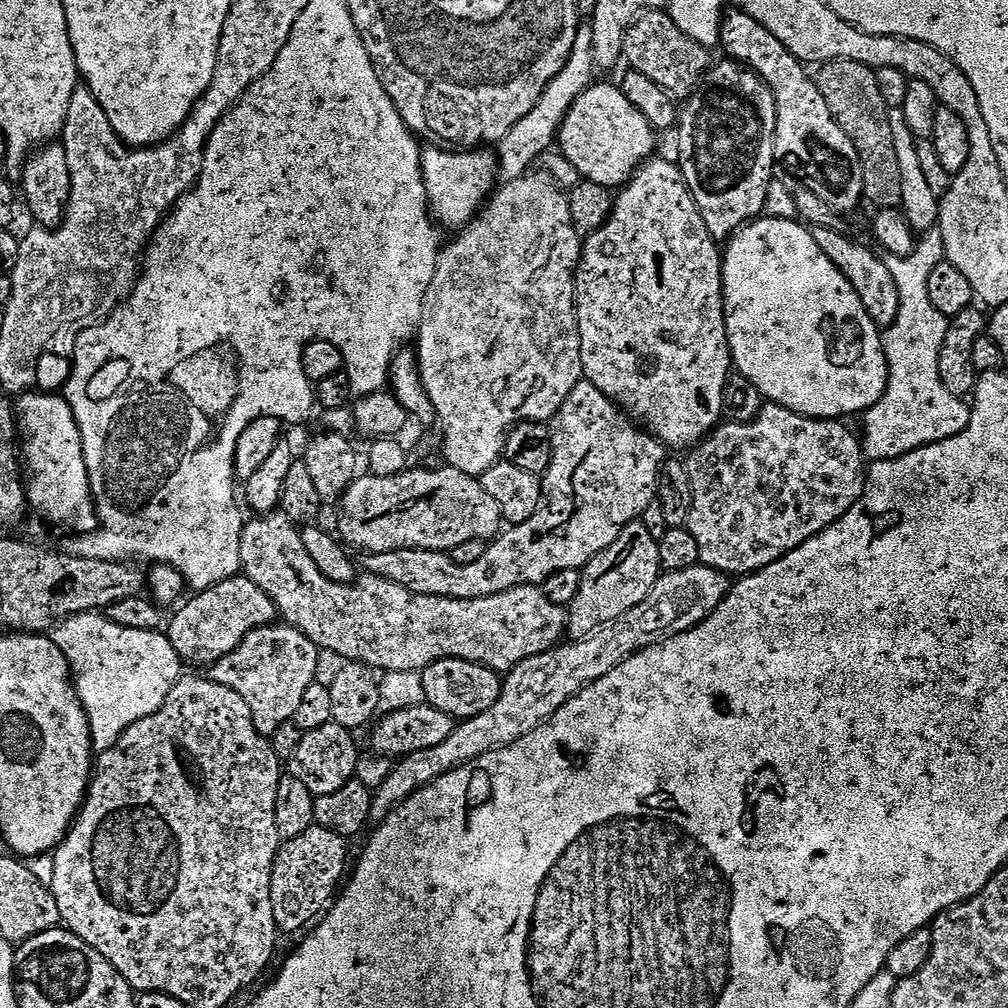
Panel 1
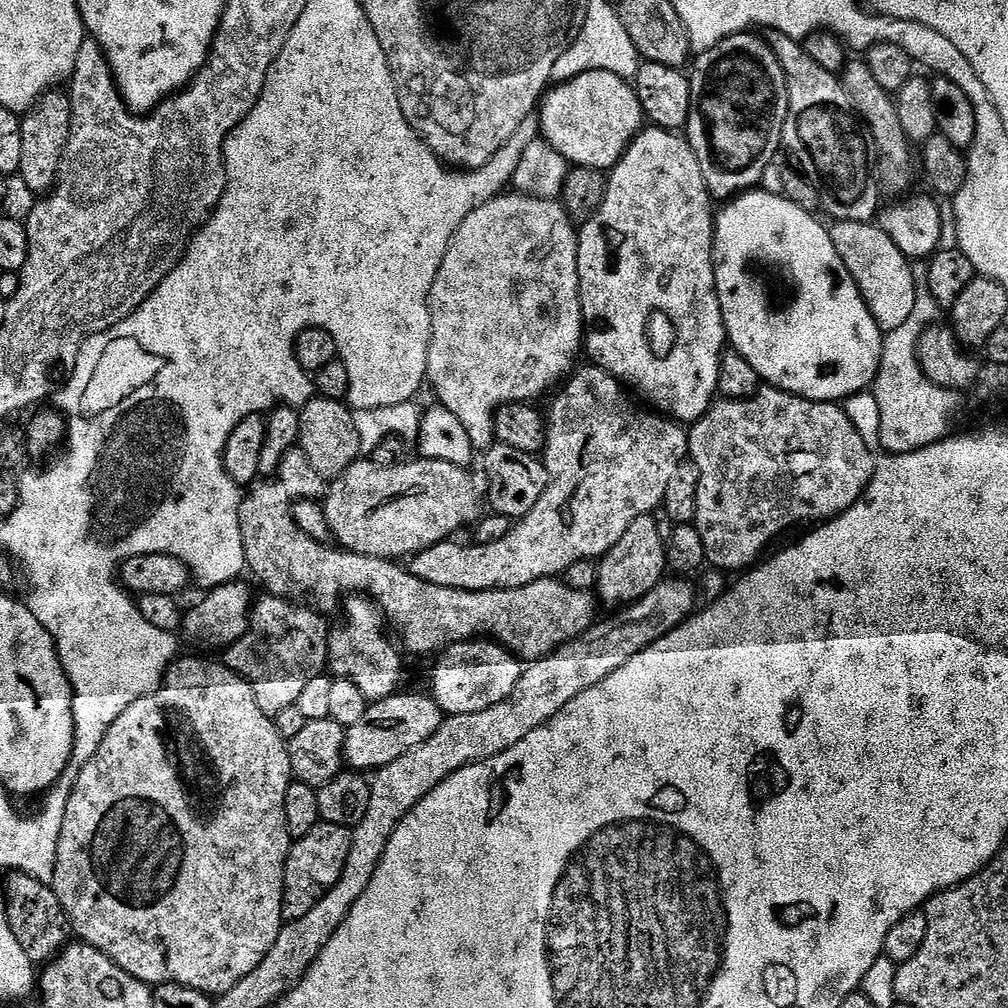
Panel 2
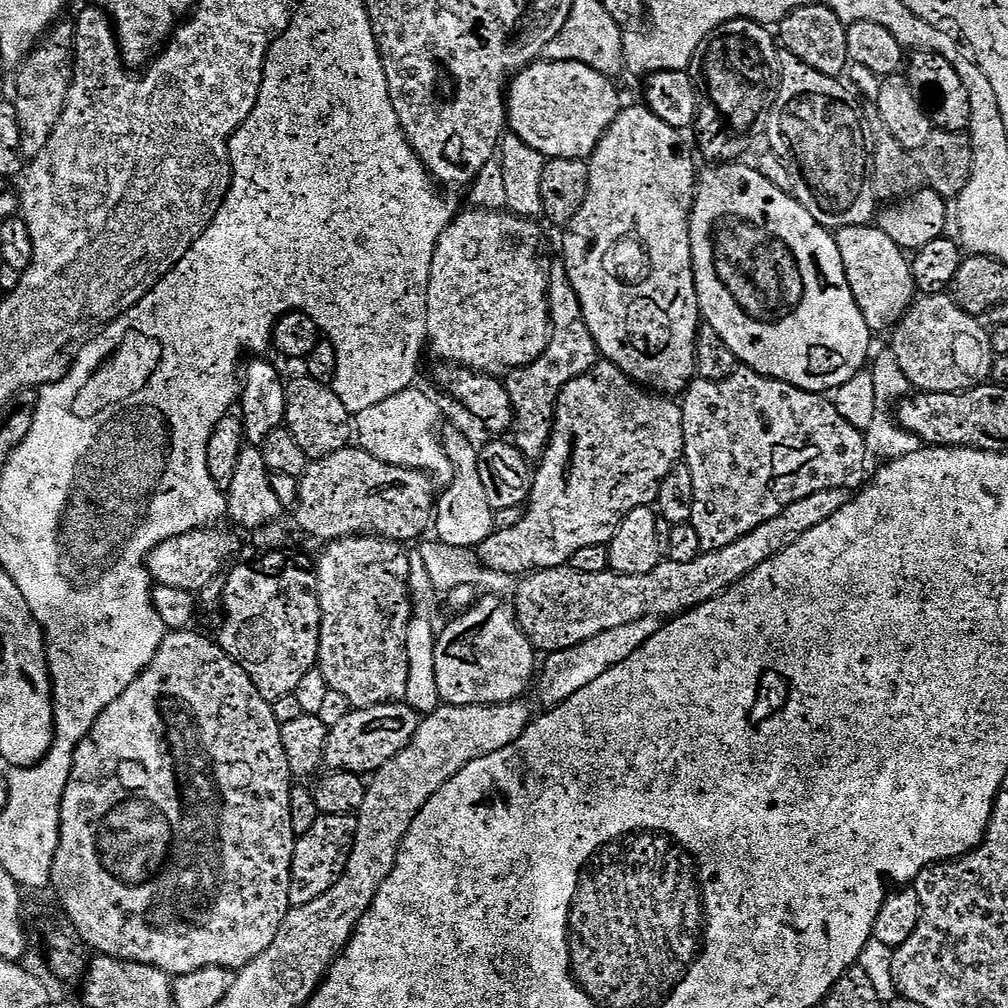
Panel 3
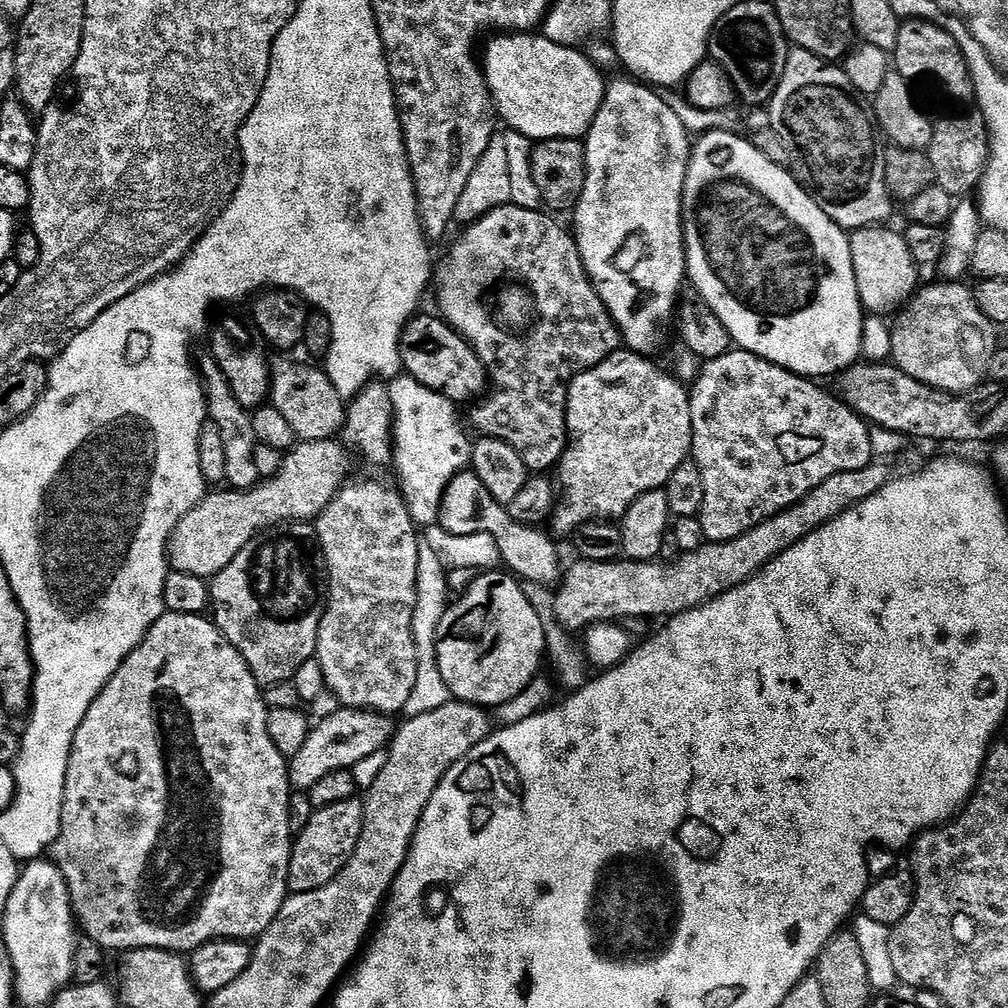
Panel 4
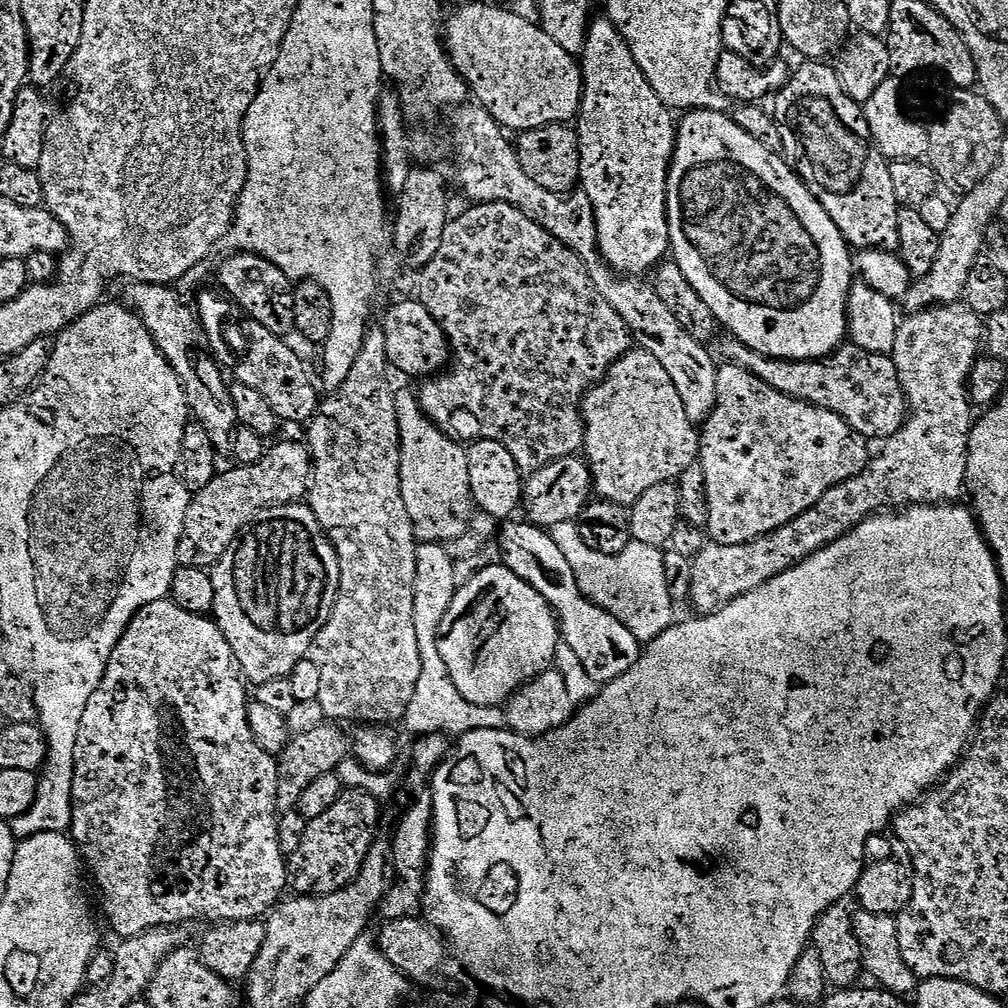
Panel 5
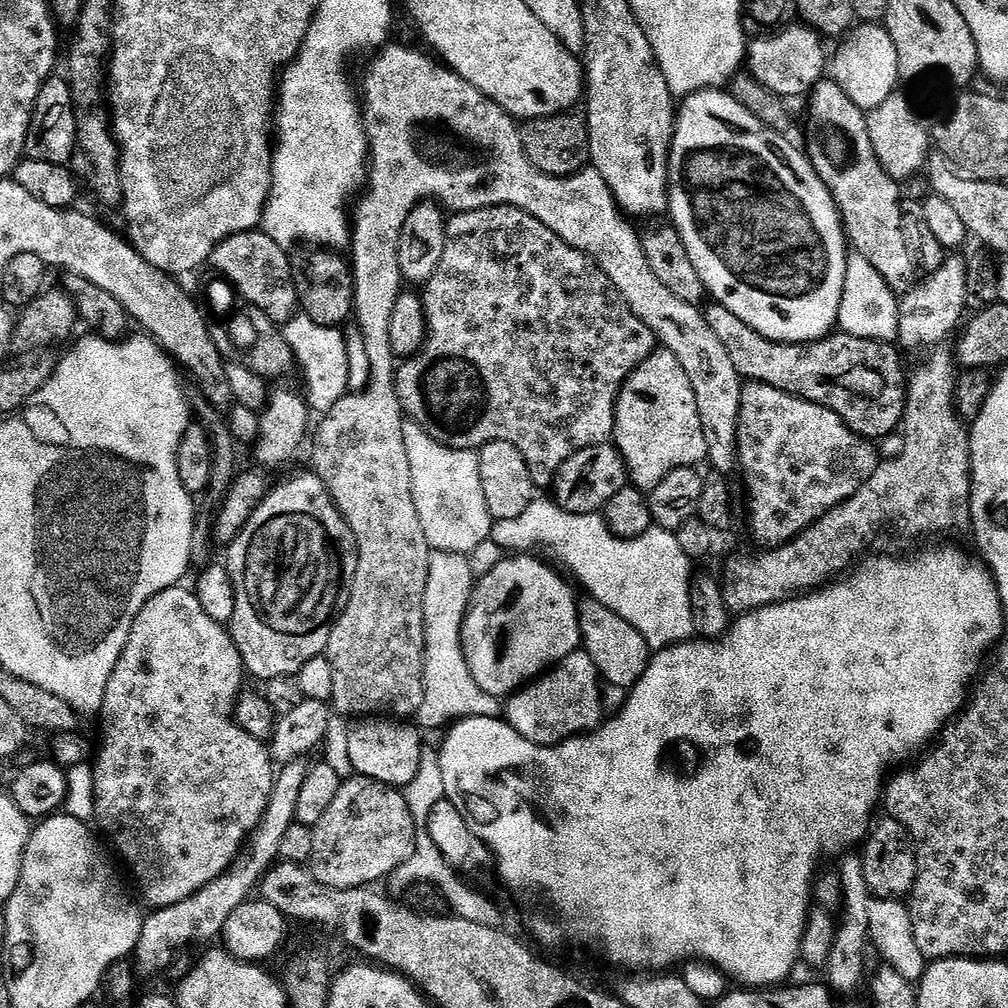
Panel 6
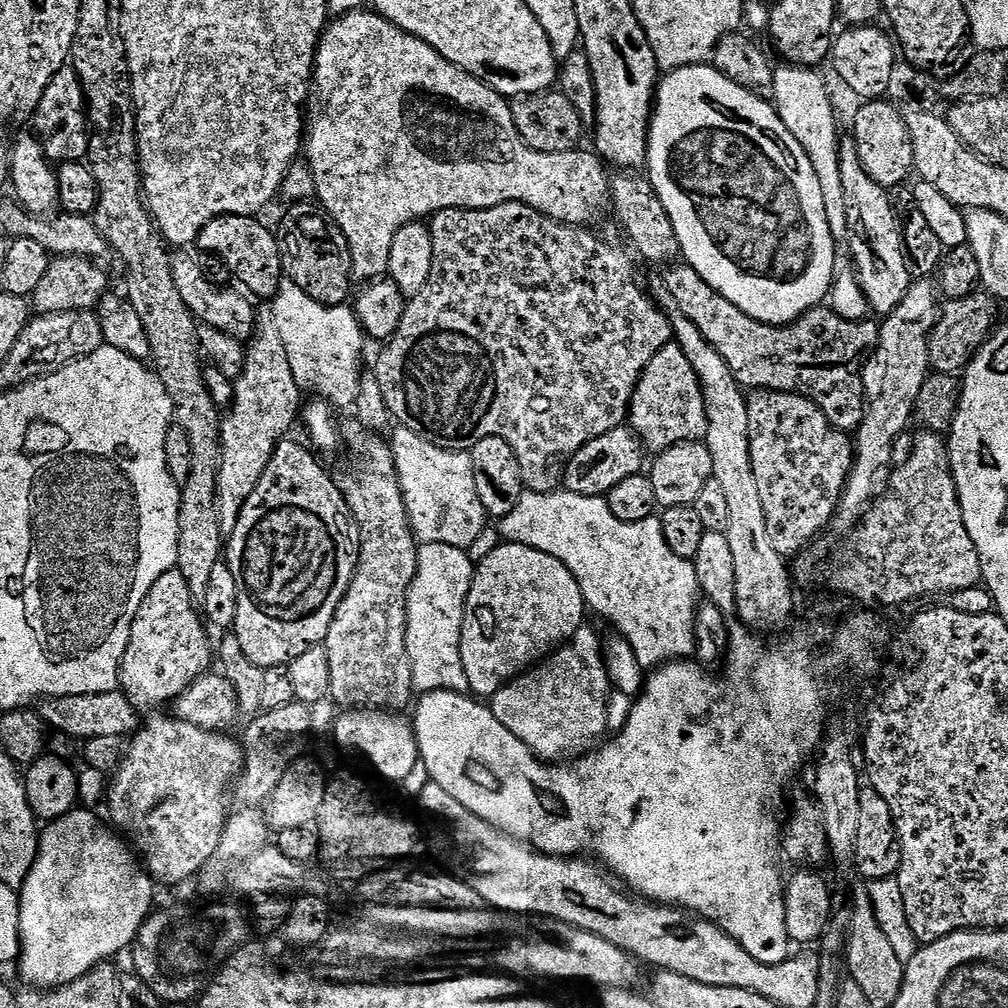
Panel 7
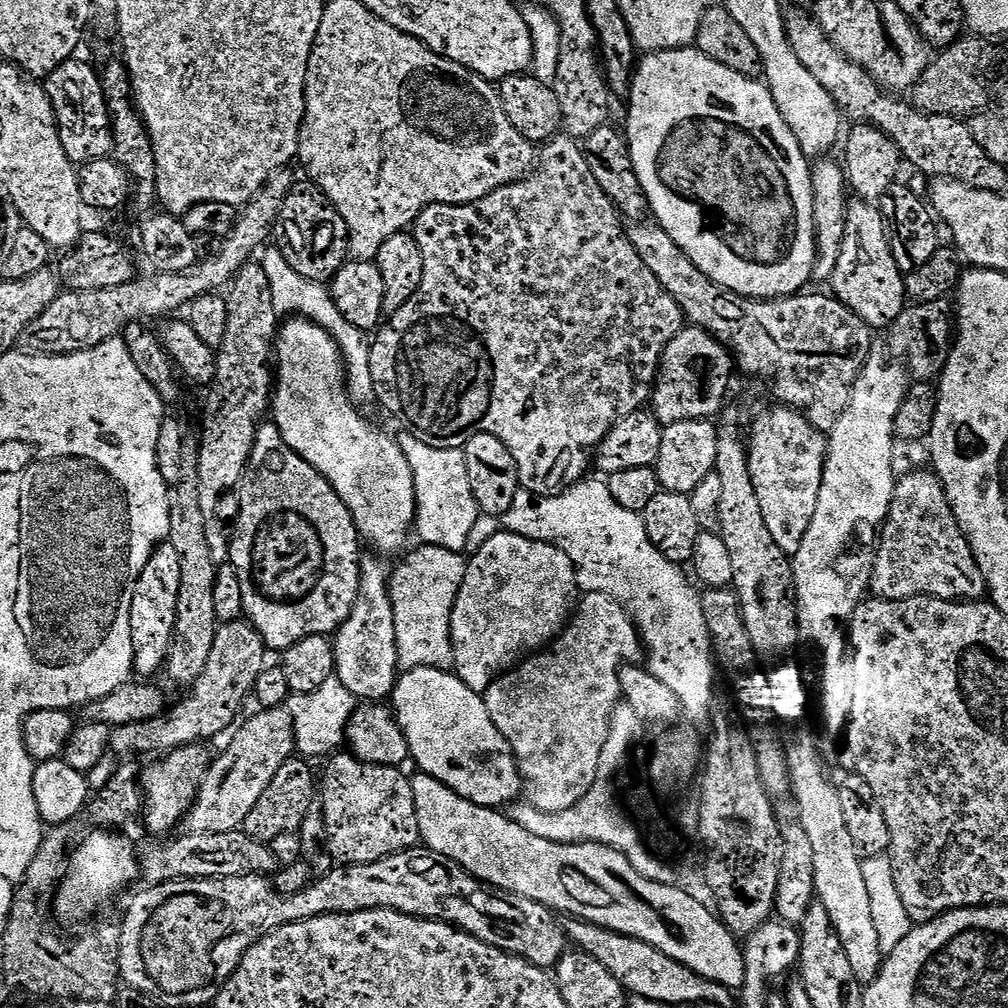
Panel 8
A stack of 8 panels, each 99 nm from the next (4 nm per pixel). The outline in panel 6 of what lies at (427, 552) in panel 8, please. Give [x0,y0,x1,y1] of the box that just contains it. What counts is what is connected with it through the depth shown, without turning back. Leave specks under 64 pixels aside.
[414,551,504,729]

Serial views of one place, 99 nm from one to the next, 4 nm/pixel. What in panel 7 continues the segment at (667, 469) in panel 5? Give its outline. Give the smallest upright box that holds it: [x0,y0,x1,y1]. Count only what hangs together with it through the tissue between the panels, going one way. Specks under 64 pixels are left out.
[628,342,708,454]

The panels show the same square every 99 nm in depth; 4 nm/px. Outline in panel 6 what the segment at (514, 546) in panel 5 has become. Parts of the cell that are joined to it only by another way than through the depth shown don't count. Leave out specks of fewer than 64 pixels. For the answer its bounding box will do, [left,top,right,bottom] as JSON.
[578,598,650,689]

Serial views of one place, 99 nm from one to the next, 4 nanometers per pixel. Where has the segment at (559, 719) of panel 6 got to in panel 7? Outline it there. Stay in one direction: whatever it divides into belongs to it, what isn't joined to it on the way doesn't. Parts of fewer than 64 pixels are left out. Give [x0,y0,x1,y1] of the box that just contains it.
[490,626,610,762]

